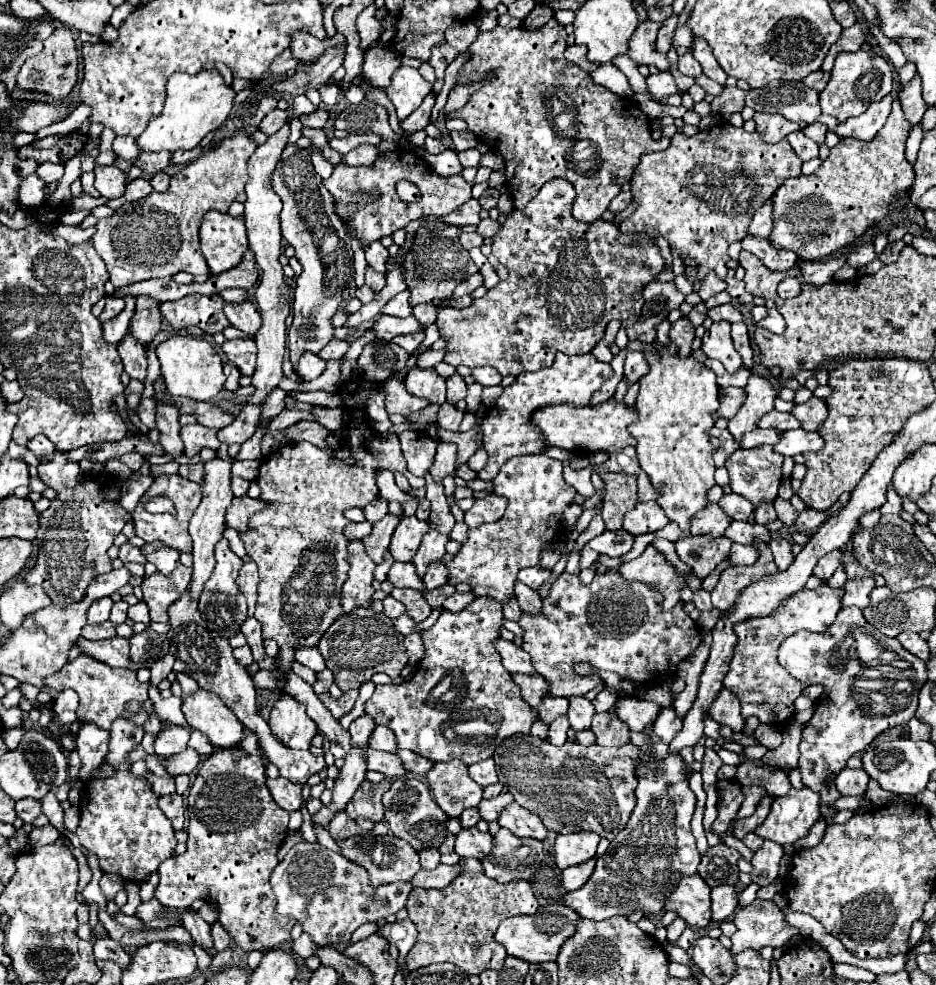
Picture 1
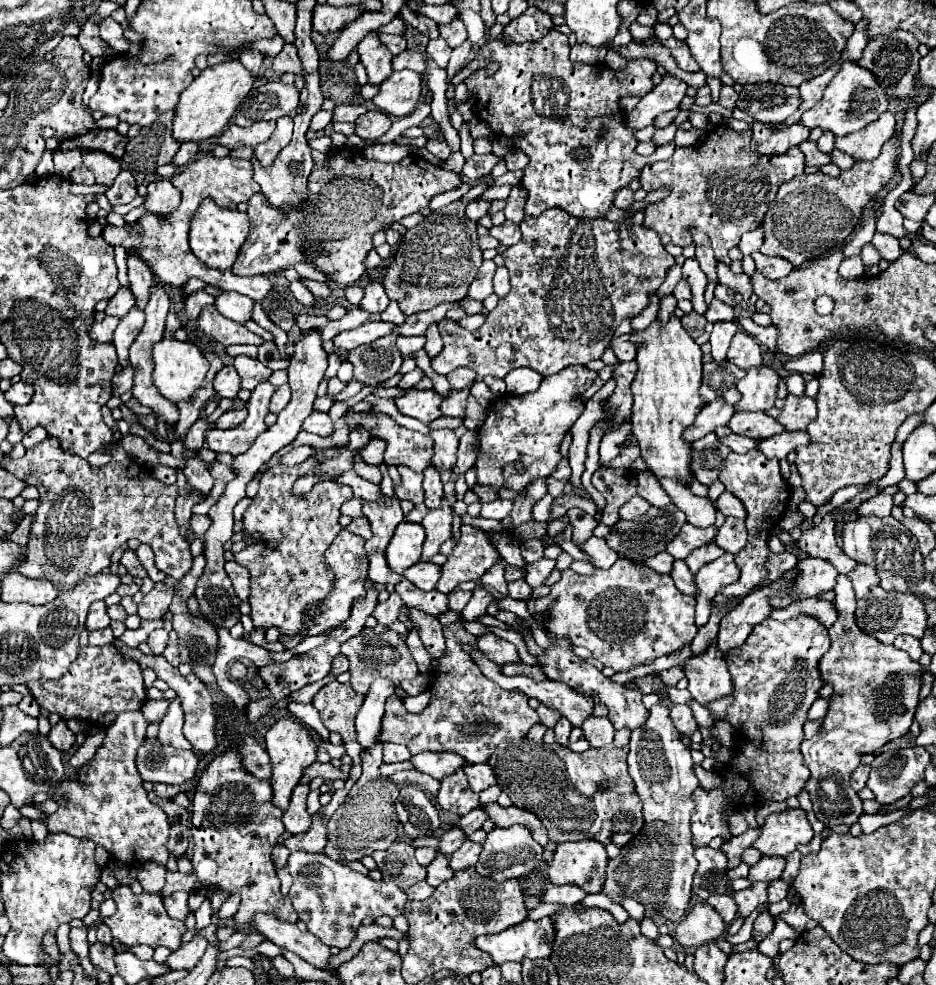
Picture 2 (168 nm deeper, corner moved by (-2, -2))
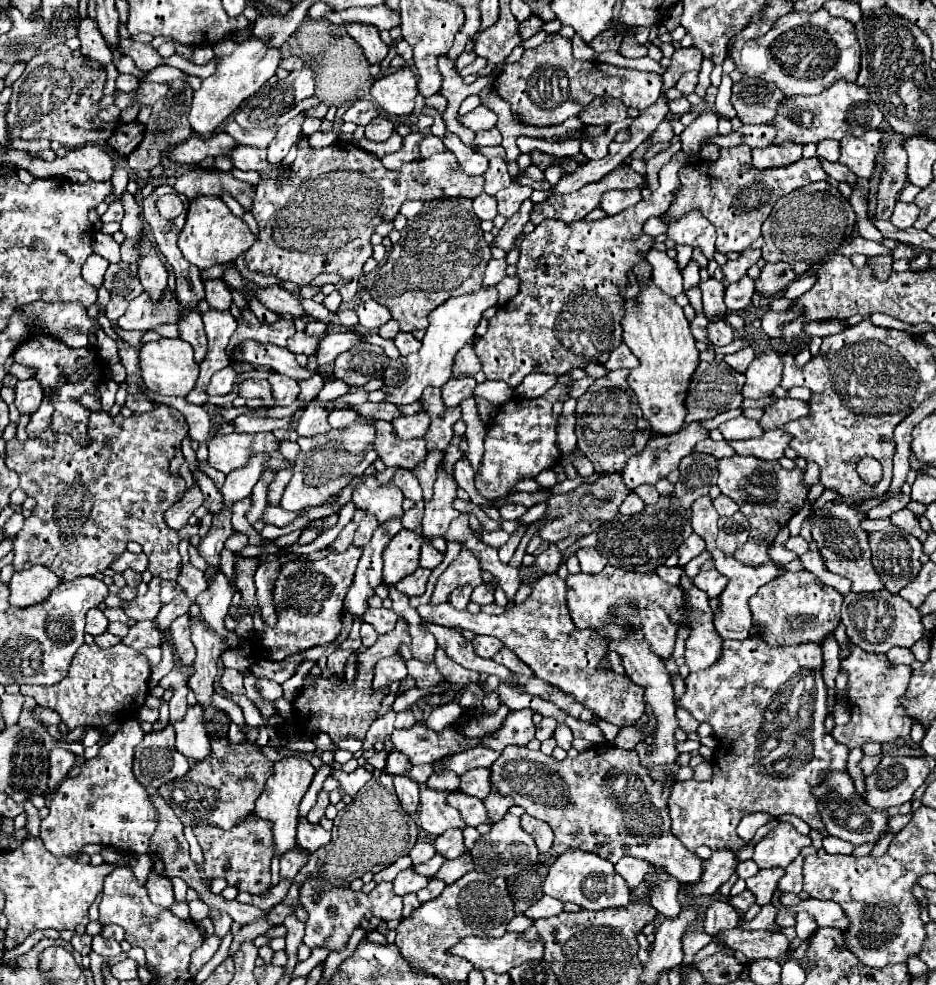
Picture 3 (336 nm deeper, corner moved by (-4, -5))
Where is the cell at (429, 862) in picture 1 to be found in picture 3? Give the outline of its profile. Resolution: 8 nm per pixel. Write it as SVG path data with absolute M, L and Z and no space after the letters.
M418 841L412 851L410 851L410 857L412 857L412 863L414 865L420 865L420 863L426 863L428 859L432 859L436 853L434 845L432 843L424 843L424 841Z

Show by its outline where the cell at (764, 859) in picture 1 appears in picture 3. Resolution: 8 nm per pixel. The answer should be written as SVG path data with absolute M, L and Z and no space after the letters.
M774 867L774 869L760 869L758 875L746 879L746 885L754 893L758 905L768 905L770 903L774 891L776 891L776 883L780 881L782 875L784 875L784 869Z

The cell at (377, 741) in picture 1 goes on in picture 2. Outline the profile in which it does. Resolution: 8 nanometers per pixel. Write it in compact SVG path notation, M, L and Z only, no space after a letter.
M384 742L384 764L392 764L392 762L404 762L410 760L410 752L408 748L404 748L402 744L392 744L392 742Z

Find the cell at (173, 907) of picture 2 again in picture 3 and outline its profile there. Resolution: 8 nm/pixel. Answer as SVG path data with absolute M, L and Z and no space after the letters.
M148 875L146 889L148 889L148 895L150 895L152 903L156 903L156 905L160 905L164 909L170 909L176 903L174 891L172 891L172 883L170 883L168 877Z

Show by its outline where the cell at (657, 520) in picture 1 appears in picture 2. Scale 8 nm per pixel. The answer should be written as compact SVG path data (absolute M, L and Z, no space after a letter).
M634 496L632 500L628 500L628 502L620 508L620 518L622 518L622 520L634 520L634 518L642 516L648 508L650 508L650 504L648 504L646 500L642 500L640 496Z

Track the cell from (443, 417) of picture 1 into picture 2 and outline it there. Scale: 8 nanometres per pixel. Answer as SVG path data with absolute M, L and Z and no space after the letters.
M470 386L462 390L450 390L450 394L442 400L442 414L444 416L456 416L464 418L464 408L466 408L466 398L470 394Z

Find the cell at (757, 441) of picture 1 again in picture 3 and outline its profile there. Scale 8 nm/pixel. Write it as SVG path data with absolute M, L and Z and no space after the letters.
M704 439L702 443L698 443L698 447L694 451L700 451L700 453L710 453L718 459L722 457L730 457L730 455L736 455L736 451L730 447L730 441L722 439L722 441L712 441L712 439Z

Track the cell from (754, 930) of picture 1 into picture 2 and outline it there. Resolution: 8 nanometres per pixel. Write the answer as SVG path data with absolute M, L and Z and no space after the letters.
M792 904L790 910L786 910L786 912L780 914L780 918L784 922L788 922L792 928L796 928L798 932L804 932L804 930L810 930L810 928L816 926L816 922L810 916L806 916L802 904Z

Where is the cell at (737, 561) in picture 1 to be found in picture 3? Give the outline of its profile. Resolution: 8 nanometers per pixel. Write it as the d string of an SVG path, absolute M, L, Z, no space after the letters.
M710 569L710 571L700 571L700 573L696 575L696 579L694 579L694 585L696 585L698 589L702 589L710 599L714 599L714 597L718 597L718 595L726 589L728 577L724 577L722 573L718 573L718 571L714 571L714 569Z

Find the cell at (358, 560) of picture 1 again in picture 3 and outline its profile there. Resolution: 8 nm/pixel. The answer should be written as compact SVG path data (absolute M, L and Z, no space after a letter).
M348 547L342 553L330 553L320 561L288 561L282 565L280 575L274 585L274 607L278 613L278 625L266 627L260 649L256 649L258 657L270 661L282 661L292 653L302 649L324 645L334 641L342 629L342 609L348 587L354 581L354 571L360 559L358 547Z

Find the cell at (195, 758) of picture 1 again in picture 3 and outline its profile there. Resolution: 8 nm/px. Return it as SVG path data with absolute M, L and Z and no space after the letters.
M168 725L166 729L158 731L158 733L146 733L142 743L136 747L134 751L134 775L136 779L146 787L160 787L166 783L181 778L186 775L186 771L190 769L188 759L174 747L176 739L174 739L174 729L172 725Z

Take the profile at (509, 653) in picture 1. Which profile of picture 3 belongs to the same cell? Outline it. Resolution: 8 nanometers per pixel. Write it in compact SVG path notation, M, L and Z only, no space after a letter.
M482 635L474 637L472 643L474 643L474 651L476 651L476 655L480 655L480 657L488 657L488 659L492 659L492 655L496 655L496 653L504 647L502 641L498 641L498 639L494 639L494 637L482 637Z

